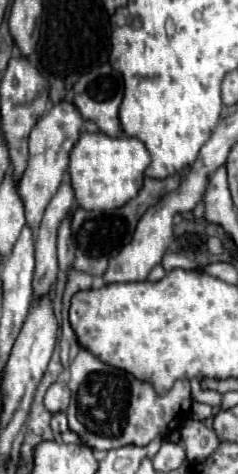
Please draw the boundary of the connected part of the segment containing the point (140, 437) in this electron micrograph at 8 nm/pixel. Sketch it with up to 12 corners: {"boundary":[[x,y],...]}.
{"boundary":[[81,348],[69,428],[93,450],[183,424],[189,380],[165,394]]}

